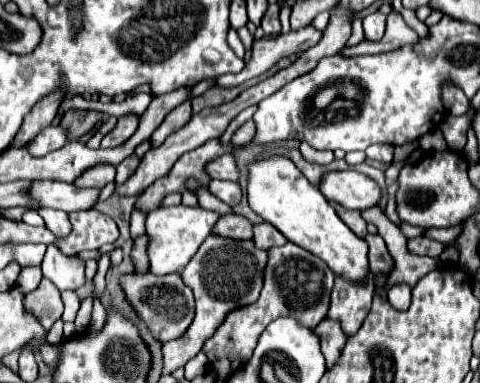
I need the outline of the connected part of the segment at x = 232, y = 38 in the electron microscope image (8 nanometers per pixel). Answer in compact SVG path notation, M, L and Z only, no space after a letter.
M230 29L230 31L228 31L228 45L230 45L230 49L232 49L238 57L244 57L246 49L244 49L244 45L242 45L242 41L240 41L240 37L238 37L238 33L236 33L236 29Z

